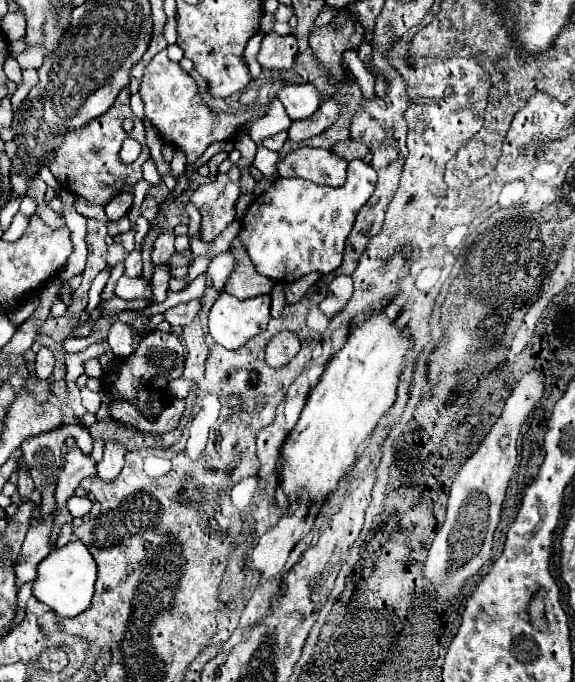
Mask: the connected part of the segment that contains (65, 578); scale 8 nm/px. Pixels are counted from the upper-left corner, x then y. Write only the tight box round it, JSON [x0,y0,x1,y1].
[33,539,97,617]

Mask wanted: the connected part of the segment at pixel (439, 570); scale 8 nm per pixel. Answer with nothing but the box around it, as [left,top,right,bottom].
[423,371,543,605]

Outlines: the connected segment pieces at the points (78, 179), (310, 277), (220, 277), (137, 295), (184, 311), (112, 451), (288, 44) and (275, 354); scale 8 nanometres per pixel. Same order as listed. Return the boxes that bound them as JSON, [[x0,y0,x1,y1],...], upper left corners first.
[[49,89,149,205],[285,271,319,303],[207,253,235,291],[115,275,153,300],[163,301,201,327],[97,441,125,479],[257,33,297,71],[265,331,301,369]]

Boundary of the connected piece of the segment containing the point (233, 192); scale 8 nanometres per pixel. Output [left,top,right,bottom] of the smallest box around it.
[191,149,241,243]

